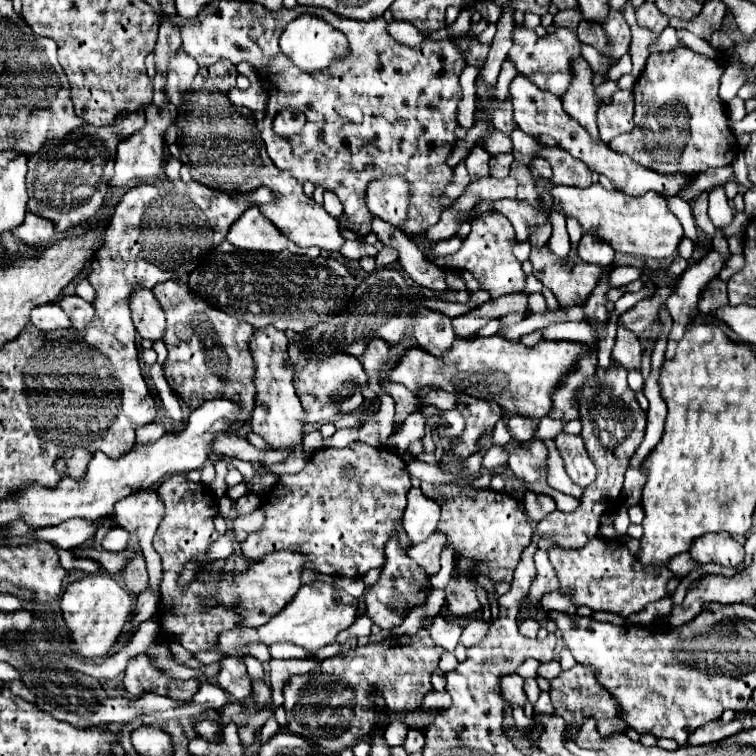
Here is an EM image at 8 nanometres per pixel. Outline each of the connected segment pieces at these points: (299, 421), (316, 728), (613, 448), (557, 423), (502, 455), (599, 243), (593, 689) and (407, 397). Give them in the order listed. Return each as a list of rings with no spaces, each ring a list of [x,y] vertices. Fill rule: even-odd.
[[[273,326],[255,330],[249,340],[249,350],[253,356],[253,366],[255,366],[255,388],[257,388],[251,428],[255,434],[267,440],[275,450],[291,446],[291,444],[301,444],[303,426],[305,426],[303,424],[305,412],[293,388],[293,368],[289,366],[287,348],[289,348],[289,340],[285,332],[279,332]]]
[[[421,628],[415,636],[389,636],[379,644],[361,646],[361,666],[357,660],[345,656],[327,658],[313,674],[287,680],[283,690],[287,728],[297,736],[305,736],[311,744],[317,744],[325,754],[339,754],[339,750],[355,746],[359,740],[371,736],[377,718],[369,700],[371,692],[385,698],[391,718],[403,710],[417,710],[423,696],[433,690],[431,674],[443,652],[445,650],[431,640],[429,632]]]
[[[611,362],[607,370],[597,368],[595,376],[585,382],[579,392],[579,420],[583,422],[581,438],[585,440],[585,448],[597,468],[597,478],[593,484],[583,488],[579,506],[573,514],[549,514],[535,526],[539,538],[553,540],[563,548],[583,548],[593,536],[597,536],[601,514],[617,506],[623,490],[625,470],[629,468],[629,460],[645,436],[645,414],[639,408],[639,402],[633,398],[633,390],[627,386],[627,370],[621,364]],[[617,370],[621,370],[623,376],[623,390],[615,388],[615,376],[619,374]]]
[[[545,416],[543,420],[539,420],[539,428],[537,428],[537,436],[533,438],[533,440],[537,440],[537,438],[541,438],[541,440],[545,440],[545,438],[555,438],[559,432],[561,432],[561,428],[565,426],[565,422],[563,420],[553,420],[553,418],[549,418],[549,416]]]
[[[509,442],[505,450],[503,450],[503,448],[499,448],[499,446],[491,446],[491,448],[483,454],[483,458],[481,458],[481,466],[483,466],[483,468],[487,468],[487,470],[493,470],[497,464],[507,462],[507,454],[509,454],[511,446],[513,446],[513,442]]]
[[[593,232],[583,234],[577,250],[585,262],[591,262],[597,266],[611,266],[613,258],[615,258],[613,248],[609,248],[609,244],[605,244],[605,240],[597,240],[597,236],[593,236]]]
[[[577,664],[571,670],[563,670],[555,680],[551,680],[551,688],[549,688],[553,706],[555,706],[555,714],[565,718],[567,722],[579,726],[585,722],[585,718],[595,718],[597,720],[597,730],[601,732],[601,736],[613,736],[613,732],[621,732],[625,734],[629,730],[629,724],[625,724],[625,720],[621,720],[621,706],[613,700],[609,692],[595,680],[595,674],[591,666],[581,666]]]
[[[385,382],[381,388],[383,394],[389,394],[395,400],[395,424],[403,424],[407,420],[407,416],[419,412],[423,406],[417,400],[417,396],[413,392],[409,392],[403,384],[395,384],[395,382]]]

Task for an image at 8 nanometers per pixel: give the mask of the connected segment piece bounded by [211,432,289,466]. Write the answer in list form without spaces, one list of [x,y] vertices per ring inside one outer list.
[[[231,432],[217,434],[211,444],[211,450],[227,454],[227,456],[235,456],[247,462],[261,462],[265,466],[273,462],[283,462],[289,456],[287,452],[261,452],[255,446],[251,446],[245,438],[239,438],[237,434],[231,434]]]

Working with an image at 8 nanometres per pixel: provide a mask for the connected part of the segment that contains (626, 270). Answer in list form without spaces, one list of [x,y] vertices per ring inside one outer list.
[[[615,266],[611,276],[609,276],[609,288],[619,288],[625,286],[633,280],[637,280],[643,274],[643,268],[633,268],[633,266]]]

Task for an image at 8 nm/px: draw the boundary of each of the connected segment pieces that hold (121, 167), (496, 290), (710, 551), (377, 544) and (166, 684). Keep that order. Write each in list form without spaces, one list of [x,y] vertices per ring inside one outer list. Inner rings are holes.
[[[167,102],[163,108],[149,104],[145,108],[145,126],[135,132],[133,136],[129,136],[127,140],[123,140],[117,148],[117,156],[115,156],[115,178],[111,180],[111,184],[115,186],[115,182],[131,182],[131,180],[141,180],[143,176],[155,176],[161,174],[165,168],[165,150],[163,150],[163,134],[165,130],[175,122],[177,118],[177,108]]]
[[[483,212],[471,222],[471,232],[463,240],[463,248],[443,258],[443,266],[471,272],[481,284],[481,288],[489,290],[493,298],[517,294],[525,286],[525,274],[521,270],[521,264],[515,260],[511,252],[513,242],[515,242],[515,232],[513,232],[511,222],[499,212]]]
[[[723,532],[699,536],[697,540],[693,540],[689,554],[699,564],[717,562],[719,566],[725,566],[725,568],[737,568],[739,564],[743,564],[743,558],[745,558],[743,546]]]
[[[353,442],[341,450],[319,450],[311,456],[301,472],[277,480],[275,488],[263,500],[263,528],[245,539],[241,545],[242,554],[247,560],[257,561],[266,554],[279,550],[301,552],[305,556],[311,556],[311,570],[319,570],[327,576],[361,578],[371,568],[383,568],[383,548],[389,536],[397,536],[397,522],[401,522],[409,488],[411,480],[405,462],[387,448],[373,448],[369,444]],[[345,468],[353,468],[351,478],[345,476]]]
[[[143,654],[135,656],[127,664],[123,686],[133,698],[141,698],[143,694],[153,692],[173,700],[191,700],[193,694],[199,690],[199,684],[187,684],[187,680],[183,682],[169,678],[165,672],[157,670]]]

